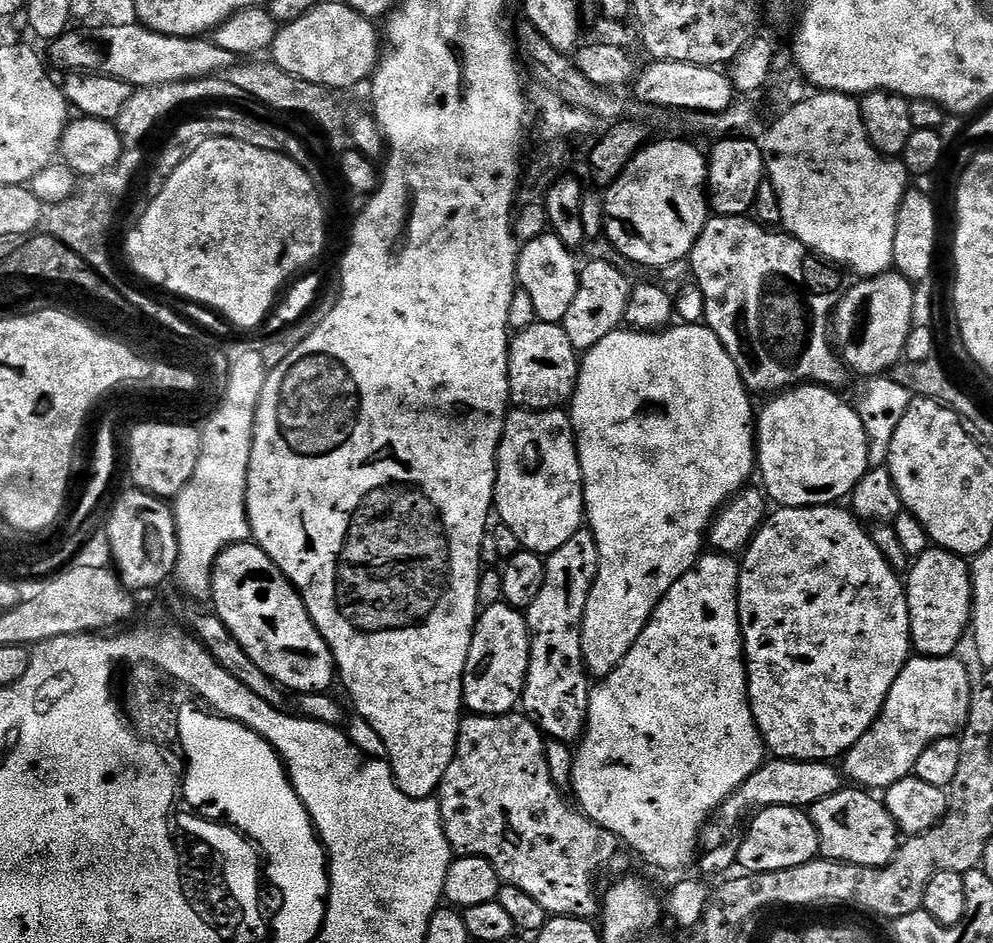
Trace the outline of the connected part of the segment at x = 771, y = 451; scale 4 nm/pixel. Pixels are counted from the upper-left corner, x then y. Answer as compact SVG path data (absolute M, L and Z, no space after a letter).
M802 384L795 388L788 389L787 392L781 392L773 395L772 400L764 409L758 412L758 427L756 428L756 439L758 441L758 476L764 479L762 483L763 491L766 493L769 501L773 505L781 508L817 508L823 504L836 504L843 498L851 497L852 491L858 486L858 482L870 470L868 463L868 444L866 430L863 428L862 418L855 407L852 408L839 396L839 391L822 384Z

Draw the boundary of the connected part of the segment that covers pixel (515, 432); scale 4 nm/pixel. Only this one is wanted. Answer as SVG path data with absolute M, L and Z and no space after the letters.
M512 410L509 411L508 420L504 424L504 437L500 440L500 449L496 455L496 498L494 501L494 512L498 517L499 523L510 530L514 530L514 535L518 538L521 549L526 552L535 552L537 556L545 558L552 555L554 550L566 546L574 534L581 531L582 525L586 520L584 511L584 475L580 469L580 459L576 449L576 431L572 429L572 418L567 411L549 410L546 412L533 412L531 410Z

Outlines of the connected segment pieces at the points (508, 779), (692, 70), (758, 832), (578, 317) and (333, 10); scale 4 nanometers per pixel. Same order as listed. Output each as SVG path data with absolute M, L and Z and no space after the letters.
M468 714L460 721L460 733L458 734L458 742L456 743L456 757L450 762L450 766L446 770L446 774L442 778L438 789L438 799L440 802L440 813L444 819L444 829L446 830L446 838L450 842L453 853L457 857L461 856L480 856L484 860L489 860L496 868L496 872L500 875L501 881L505 885L512 885L520 891L532 896L540 906L544 907L548 914L553 917L557 916L573 916L579 920L591 921L592 915L599 913L602 908L602 900L596 896L596 871L604 868L622 849L622 841L614 835L613 832L603 831L600 825L595 824L593 820L588 819L583 812L577 810L571 803L567 804L563 800L561 789L557 788L552 775L550 774L550 766L546 762L546 737L536 723L528 719L527 715L509 714L506 716L478 716Z
M655 59L639 69L635 88L634 96L640 103L675 108L678 112L725 112L738 96L731 75L719 67Z
M774 806L759 809L751 817L747 828L748 833L739 837L740 849L736 858L737 865L745 873L788 870L790 867L810 863L820 856L818 830L811 815L803 808Z
M592 260L580 268L580 285L566 317L560 322L577 353L590 351L606 334L617 331L624 324L626 308L632 297L633 281L628 281L608 260Z
M321 2L314 10L310 10L310 14L306 14L306 18L298 18L298 22L285 24L277 31L270 56L279 68L286 70L286 74L294 74L306 82L325 84L327 88L337 90L352 88L359 80L367 81L382 59L382 36L376 33L376 27L373 21L350 10L342 2Z

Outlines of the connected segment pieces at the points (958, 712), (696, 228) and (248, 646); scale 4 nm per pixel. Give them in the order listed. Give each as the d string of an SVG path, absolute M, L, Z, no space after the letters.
M913 655L898 674L894 686L890 686L890 694L886 698L884 708L875 722L854 742L854 746L842 757L842 772L853 785L864 790L887 790L902 778L913 775L918 758L922 758L922 750L934 742L947 736L956 736L968 720L968 711L972 701L973 685L968 684L968 668L962 661L950 656Z
M660 138L657 144L649 143L603 193L606 240L636 264L664 268L685 259L710 218L708 156L687 143L692 142Z
M254 542L231 544L216 560L212 571L211 607L220 621L234 634L234 638L250 654L254 666L262 669L269 678L279 682L280 687L292 694L305 692L328 692L337 679L336 660L322 634L314 626L304 605L304 598L290 581L280 573L280 567Z

